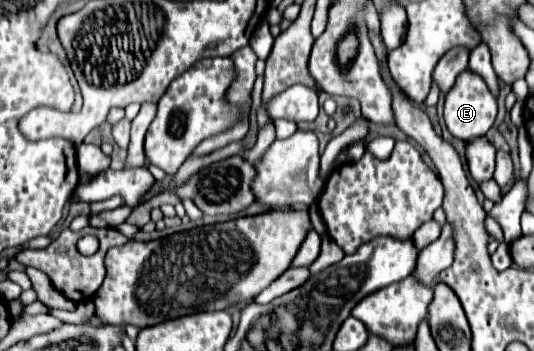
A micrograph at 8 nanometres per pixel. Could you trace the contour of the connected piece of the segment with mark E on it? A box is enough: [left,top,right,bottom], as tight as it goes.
[445,72,497,140]

